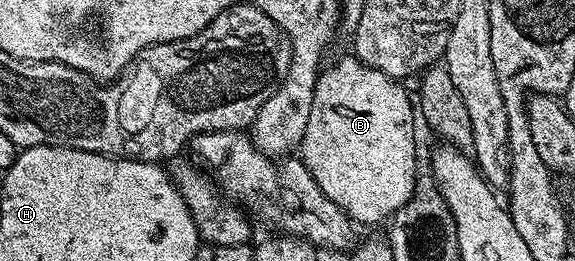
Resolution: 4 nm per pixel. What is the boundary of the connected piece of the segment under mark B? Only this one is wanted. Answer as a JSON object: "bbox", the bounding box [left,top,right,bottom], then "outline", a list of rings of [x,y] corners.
{"bbox":[298,55,418,226],"outline":[[[348,55],[348,57],[342,58],[341,61],[334,62],[329,69],[327,66],[321,72],[319,79],[316,80],[314,107],[310,107],[310,123],[306,123],[306,135],[302,139],[298,153],[304,166],[310,171],[314,183],[318,183],[318,187],[326,195],[326,199],[330,199],[347,217],[351,217],[353,221],[361,226],[376,225],[379,221],[384,220],[387,222],[410,199],[418,178],[418,171],[416,171],[416,121],[418,125],[418,117],[414,112],[413,98],[411,101],[408,98],[407,91],[400,85],[403,84],[397,78],[362,63],[354,55]]]}

